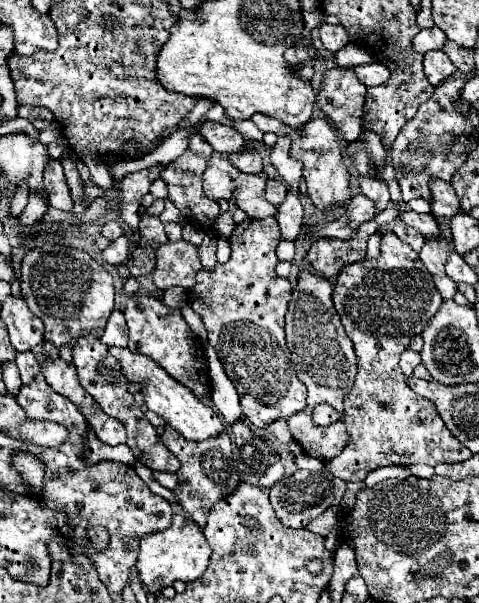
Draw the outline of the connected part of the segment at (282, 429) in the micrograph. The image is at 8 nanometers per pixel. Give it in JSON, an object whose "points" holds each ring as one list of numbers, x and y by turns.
{"points":[[286,419,274,421,272,425,268,425,268,431,270,431,280,443,284,443,284,445,292,441,292,433,290,433,290,429,288,429,288,425,286,425]]}

